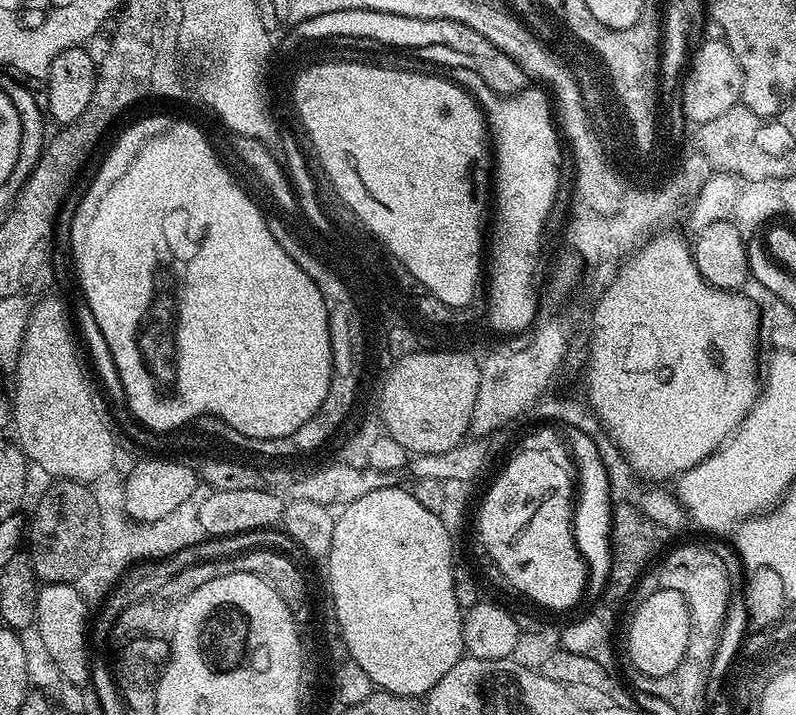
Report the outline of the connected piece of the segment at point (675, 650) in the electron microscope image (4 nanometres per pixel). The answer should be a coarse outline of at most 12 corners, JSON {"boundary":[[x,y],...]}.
{"boundary":[[657,587],[628,628],[631,667],[665,676],[686,654],[688,600]]}

